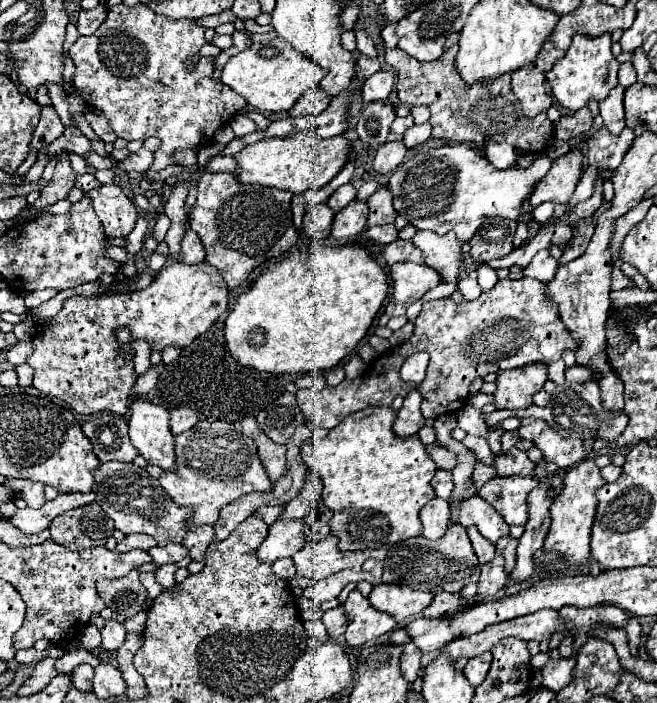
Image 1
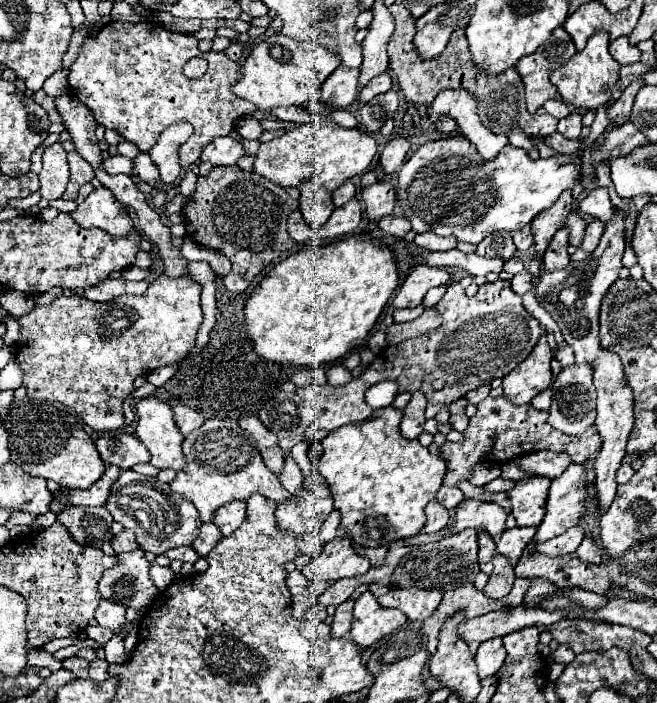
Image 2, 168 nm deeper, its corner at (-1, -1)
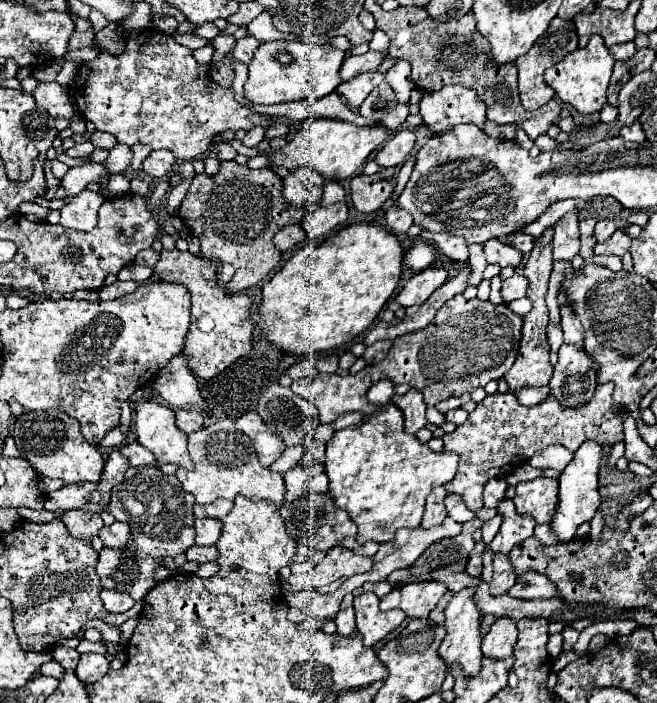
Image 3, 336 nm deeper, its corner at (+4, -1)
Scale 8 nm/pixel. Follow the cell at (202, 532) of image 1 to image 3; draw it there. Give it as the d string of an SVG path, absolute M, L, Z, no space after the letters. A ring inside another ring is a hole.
M195 519L193 527L197 531L197 537L195 537L197 545L215 545L219 541L223 523L215 519Z

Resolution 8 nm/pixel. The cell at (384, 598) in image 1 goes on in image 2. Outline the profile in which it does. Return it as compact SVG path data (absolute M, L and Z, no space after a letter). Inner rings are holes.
M390 589L386 595L378 597L382 607L400 609L410 621L424 621L436 611L440 601L442 593L428 589Z

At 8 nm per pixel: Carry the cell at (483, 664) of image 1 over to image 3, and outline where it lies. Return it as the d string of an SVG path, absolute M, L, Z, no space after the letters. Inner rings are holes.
M499 617L489 633L483 637L483 655L491 659L505 659L513 655L513 647L517 643L517 621Z

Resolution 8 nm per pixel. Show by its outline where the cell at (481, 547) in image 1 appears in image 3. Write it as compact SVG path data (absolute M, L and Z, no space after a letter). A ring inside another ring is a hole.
M477 533L475 535L475 547L469 555L469 561L467 561L467 567L465 567L465 573L471 575L471 577L479 577L483 569L482 556L487 549L487 545L481 540L481 535Z

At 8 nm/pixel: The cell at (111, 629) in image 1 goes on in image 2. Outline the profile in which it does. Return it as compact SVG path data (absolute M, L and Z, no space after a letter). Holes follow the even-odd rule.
M102 599L98 609L96 609L96 621L98 621L100 627L106 627L106 629L118 633L126 625L124 613L126 613L124 605L118 605L118 603Z

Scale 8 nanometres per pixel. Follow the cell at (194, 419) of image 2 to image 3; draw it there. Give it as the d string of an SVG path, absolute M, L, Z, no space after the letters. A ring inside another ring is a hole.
M187 409L177 411L177 427L185 433L199 431L203 427L203 421L205 421L205 417L197 411L187 411Z

